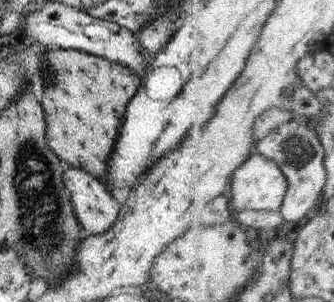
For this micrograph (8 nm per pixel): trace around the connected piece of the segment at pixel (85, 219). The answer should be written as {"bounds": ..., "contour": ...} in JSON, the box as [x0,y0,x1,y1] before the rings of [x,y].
{"bounds":[62,165,120,236],"contour":[[[69,165],[67,172],[62,173],[62,181],[71,199],[74,217],[85,235],[96,236],[115,222],[120,204],[109,195],[106,186],[101,184],[92,174]]]}

